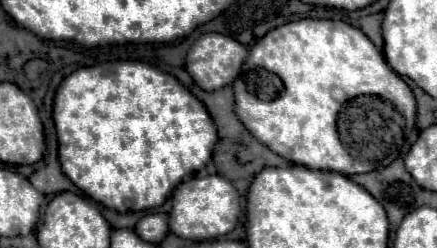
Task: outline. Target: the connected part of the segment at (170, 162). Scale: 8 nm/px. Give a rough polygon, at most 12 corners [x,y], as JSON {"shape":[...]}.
{"shape":[[142,61],[54,97],[62,171],[146,211],[200,171],[212,117]]}

